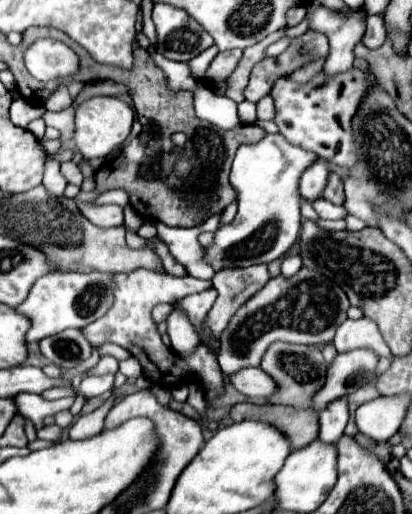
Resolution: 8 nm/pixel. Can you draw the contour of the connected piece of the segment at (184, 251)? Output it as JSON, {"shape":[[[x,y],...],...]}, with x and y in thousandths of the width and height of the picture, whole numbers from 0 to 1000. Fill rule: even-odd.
{"shape":[[[534,416],[510,420],[502,430],[466,444],[408,442],[369,430],[383,446],[383,461],[408,477],[413,492],[437,508],[456,535],[476,543],[510,547],[519,539],[519,523],[490,508],[490,479],[481,469],[481,459],[490,451],[519,451],[532,442]]]}

